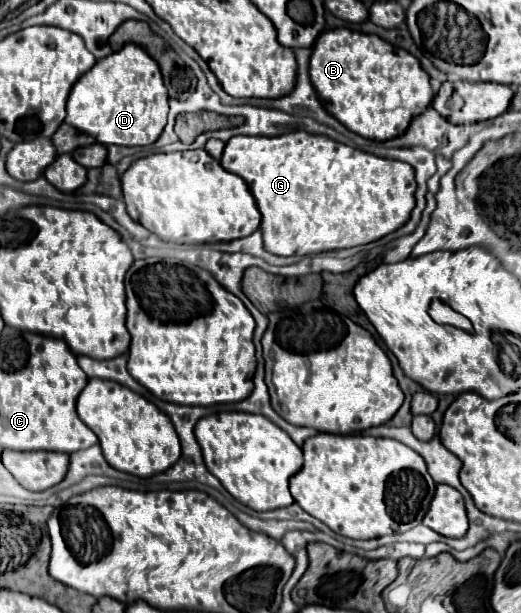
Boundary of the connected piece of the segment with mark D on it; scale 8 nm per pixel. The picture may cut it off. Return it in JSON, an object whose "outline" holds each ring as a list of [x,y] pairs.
{"outline":[[[126,44],[120,52],[114,52],[94,64],[90,72],[86,72],[72,88],[72,94],[68,96],[66,112],[68,116],[65,122],[70,126],[90,134],[96,138],[96,142],[110,146],[148,146],[158,140],[166,126],[166,116],[169,112],[169,96],[166,86],[162,82],[162,74],[158,64],[136,44]]]}

